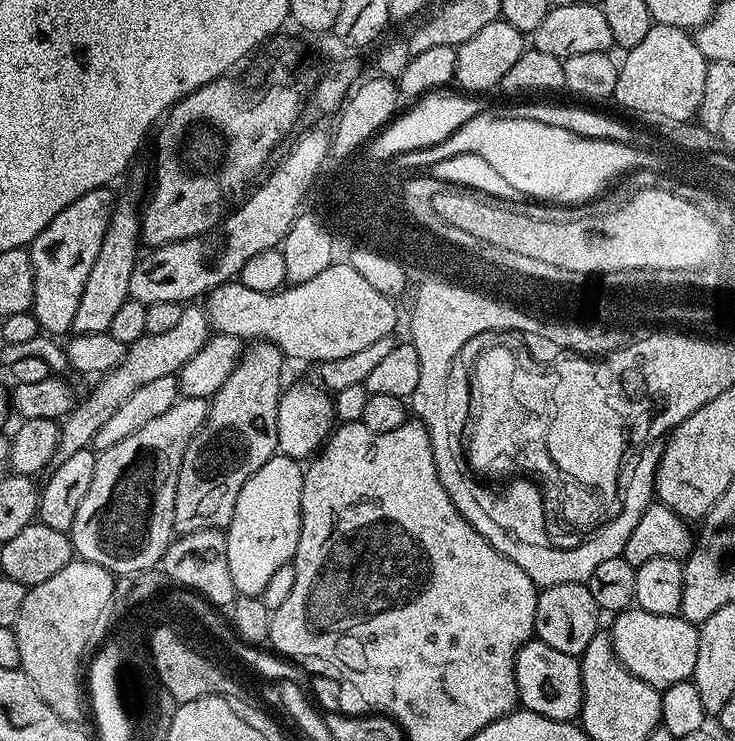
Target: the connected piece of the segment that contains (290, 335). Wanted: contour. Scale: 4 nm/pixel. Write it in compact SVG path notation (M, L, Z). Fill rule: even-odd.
M333 262L322 274L310 278L310 282L285 286L278 292L250 290L245 284L229 282L219 284L206 297L208 322L213 333L230 334L242 342L267 342L280 349L285 357L315 362L358 354L358 350L366 350L366 346L378 342L378 338L392 336L396 328L396 308L392 304L395 304L393 297L374 290L347 262Z

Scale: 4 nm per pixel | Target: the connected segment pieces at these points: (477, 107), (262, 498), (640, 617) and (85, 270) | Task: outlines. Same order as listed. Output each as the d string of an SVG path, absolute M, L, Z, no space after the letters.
M441 90L428 92L420 97L403 114L399 113L384 129L372 138L373 155L380 162L393 161L400 153L413 152L416 149L426 149L432 145L440 144L450 136L454 130L461 128L470 118L483 115L487 108L480 101L483 99L452 92L453 90Z
M277 454L268 459L262 470L258 470L250 477L246 486L242 486L238 502L234 506L234 518L226 529L226 558L230 562L230 578L234 578L234 586L239 595L263 597L268 583L287 564L289 567L293 563L300 537L300 499L303 481L304 468L301 461Z
M639 610L615 613L616 620L610 627L612 649L616 657L642 682L658 689L674 686L674 682L691 680L694 662L698 662L698 638L700 629L683 616L659 616Z
M105 186L82 194L82 198L66 206L66 210L54 217L50 226L32 240L34 302L31 312L47 335L60 338L63 332L72 332L78 302L82 299L82 290L86 290L86 278L90 278L98 250L102 250L102 238L106 238L106 226L114 207L112 190Z

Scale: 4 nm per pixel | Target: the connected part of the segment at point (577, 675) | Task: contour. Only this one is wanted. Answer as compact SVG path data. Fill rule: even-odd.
M530 639L518 650L516 655L516 685L520 695L519 703L534 714L542 714L542 718L575 721L582 706L582 670L579 659L570 654L562 654L562 650L554 650L554 646L546 646L546 642Z

